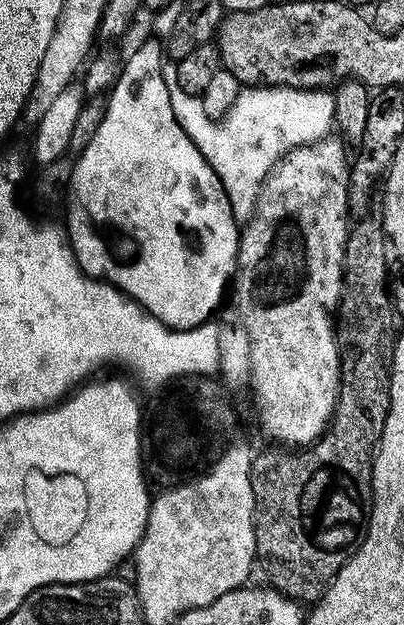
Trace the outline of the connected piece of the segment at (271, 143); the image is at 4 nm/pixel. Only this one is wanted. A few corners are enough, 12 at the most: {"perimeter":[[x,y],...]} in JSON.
{"perimeter":[[161,74],[241,217],[282,157],[334,126],[330,90],[245,87],[215,120]]}

